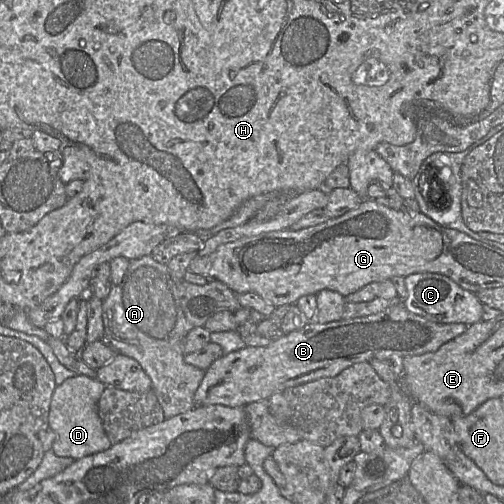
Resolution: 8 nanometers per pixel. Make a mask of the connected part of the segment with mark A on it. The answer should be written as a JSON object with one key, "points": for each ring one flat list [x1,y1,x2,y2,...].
{"points":[[152,255,143,256,137,259,129,260,129,266,127,268,127,271,122,279,122,281,119,284,112,284,111,290,109,292,109,295,106,299,103,300,102,303,102,319,103,319,103,325,104,325,104,337,108,342,109,345,116,351,123,355,126,355,130,358,135,359,143,370,146,372,146,374,150,377,152,383,153,383,153,391,159,401,160,406,163,409,164,417,166,419,172,418,176,415,185,413,189,410,192,410,197,405,194,401,194,395,196,390,198,389,201,381,203,380,203,377,205,375,205,371,197,368,193,365,190,365,184,361,184,345,185,345,185,339,188,335,188,333,194,328,194,325,189,322,181,308,180,305,180,299,178,296,178,289,177,284,170,275,169,269,167,265,157,262]]}

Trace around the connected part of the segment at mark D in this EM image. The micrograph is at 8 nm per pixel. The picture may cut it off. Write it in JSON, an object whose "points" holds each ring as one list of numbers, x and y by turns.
{"points":[[75,375,56,386,48,414,48,426,55,433,51,450,56,456,78,460,112,446,98,415,98,401,105,388,104,383,86,375]]}

